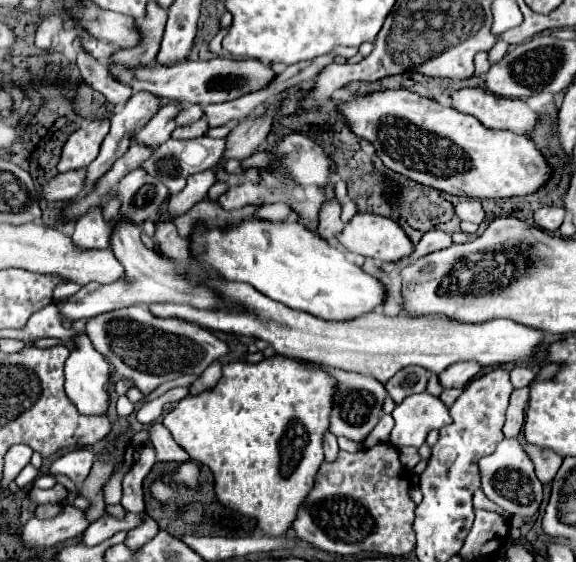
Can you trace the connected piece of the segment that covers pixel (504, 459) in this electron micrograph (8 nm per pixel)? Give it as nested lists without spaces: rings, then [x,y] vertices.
[[[504,439],[498,443],[496,451],[480,461],[482,469],[482,491],[488,499],[492,499],[496,505],[500,505],[504,511],[512,515],[532,517],[542,503],[542,483],[534,473],[534,465],[524,455],[522,443],[518,439]]]

